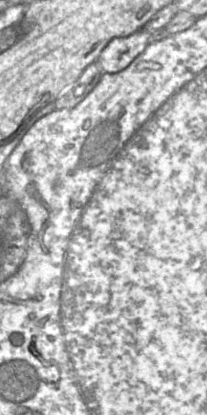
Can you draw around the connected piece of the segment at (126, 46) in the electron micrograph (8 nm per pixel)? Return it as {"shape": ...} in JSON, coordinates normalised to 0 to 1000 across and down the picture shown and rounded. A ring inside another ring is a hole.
{"shape":[[[686,67],[604,89],[556,89],[507,111],[488,123],[473,142],[454,152],[473,152],[483,159],[493,183],[498,178],[560,178],[604,169],[638,147],[676,133],[710,108],[725,104],[725,75]]]}

